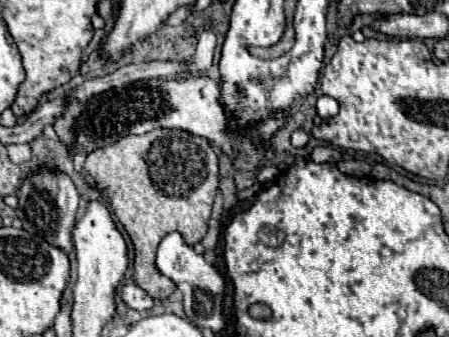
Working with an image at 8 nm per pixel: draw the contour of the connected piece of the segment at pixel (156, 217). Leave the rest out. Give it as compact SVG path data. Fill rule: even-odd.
M157 128L145 132L141 136L123 136L121 140L93 150L85 160L85 172L95 180L95 186L109 196L109 202L115 210L115 216L125 226L131 242L135 244L135 264L133 264L133 278L135 282L149 292L155 300L165 300L177 288L175 282L163 276L155 266L155 252L161 238L173 230L179 230L185 243L194 246L200 242L208 229L211 218L211 204L219 188L219 160L215 150L211 148L209 140L189 134L185 130L171 130L171 128Z

